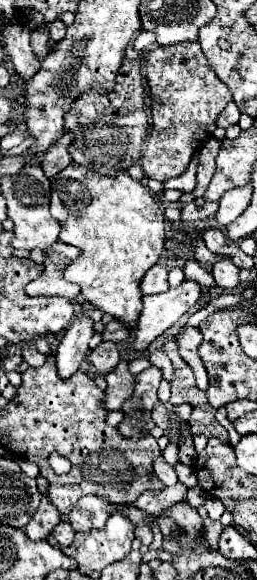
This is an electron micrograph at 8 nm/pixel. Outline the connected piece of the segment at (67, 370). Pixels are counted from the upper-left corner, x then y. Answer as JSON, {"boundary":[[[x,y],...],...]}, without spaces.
{"boundary":[[[79,310],[75,322],[61,336],[61,342],[55,348],[57,374],[61,380],[71,378],[81,368],[81,364],[87,362],[87,350],[89,350],[91,336],[93,336],[93,322],[87,310]]]}

